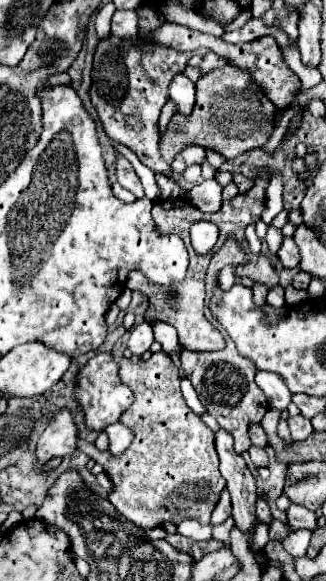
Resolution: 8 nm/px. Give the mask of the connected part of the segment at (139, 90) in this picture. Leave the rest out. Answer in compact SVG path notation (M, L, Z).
M115 36L99 40L93 64L93 86L91 102L99 112L99 120L105 132L128 146L154 172L169 175L171 166L163 162L159 152L157 120L159 112L167 102L167 86L171 78L185 70L187 60L193 52L179 52L157 44L145 44L145 48L135 48L133 44L119 40Z

